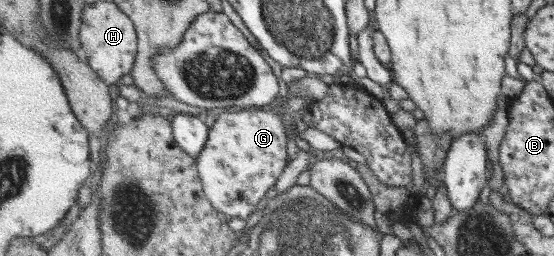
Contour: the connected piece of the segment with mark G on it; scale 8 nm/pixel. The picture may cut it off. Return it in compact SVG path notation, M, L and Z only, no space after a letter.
M273 109L240 110L220 114L210 127L206 146L196 159L205 195L213 207L230 218L236 217L245 221L252 219L253 214L261 215L267 207L268 196L275 189L275 181L289 165L289 143L293 143L293 139L297 141L297 135L301 135L301 127L283 123L281 114L273 114Z

